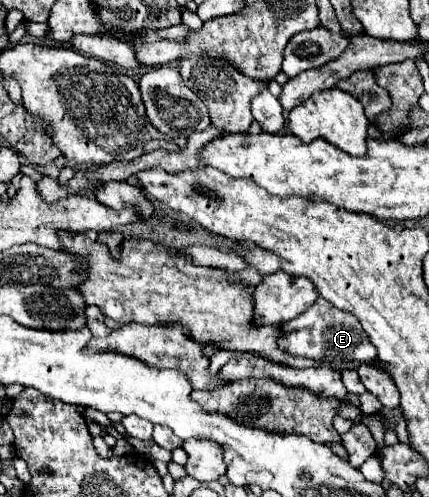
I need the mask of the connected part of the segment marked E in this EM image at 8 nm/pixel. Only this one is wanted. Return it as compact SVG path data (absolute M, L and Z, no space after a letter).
M319 298L301 316L283 324L281 328L283 328L283 336L279 338L279 348L291 356L311 358L315 362L329 364L331 368L333 366L339 368L343 362L375 360L375 346L371 346L371 342L367 342L367 336L363 334L359 320L353 314L331 308L331 304L325 302L323 298Z

